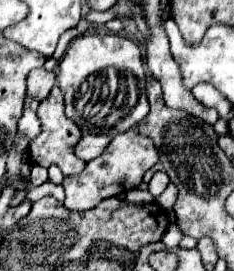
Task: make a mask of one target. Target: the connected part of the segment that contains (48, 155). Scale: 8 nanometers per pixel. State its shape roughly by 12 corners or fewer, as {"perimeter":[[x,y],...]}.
{"perimeter":[[53,86],[37,116],[41,134],[29,144],[31,162],[57,164],[65,176],[85,166],[73,154],[81,130],[63,114]]}

